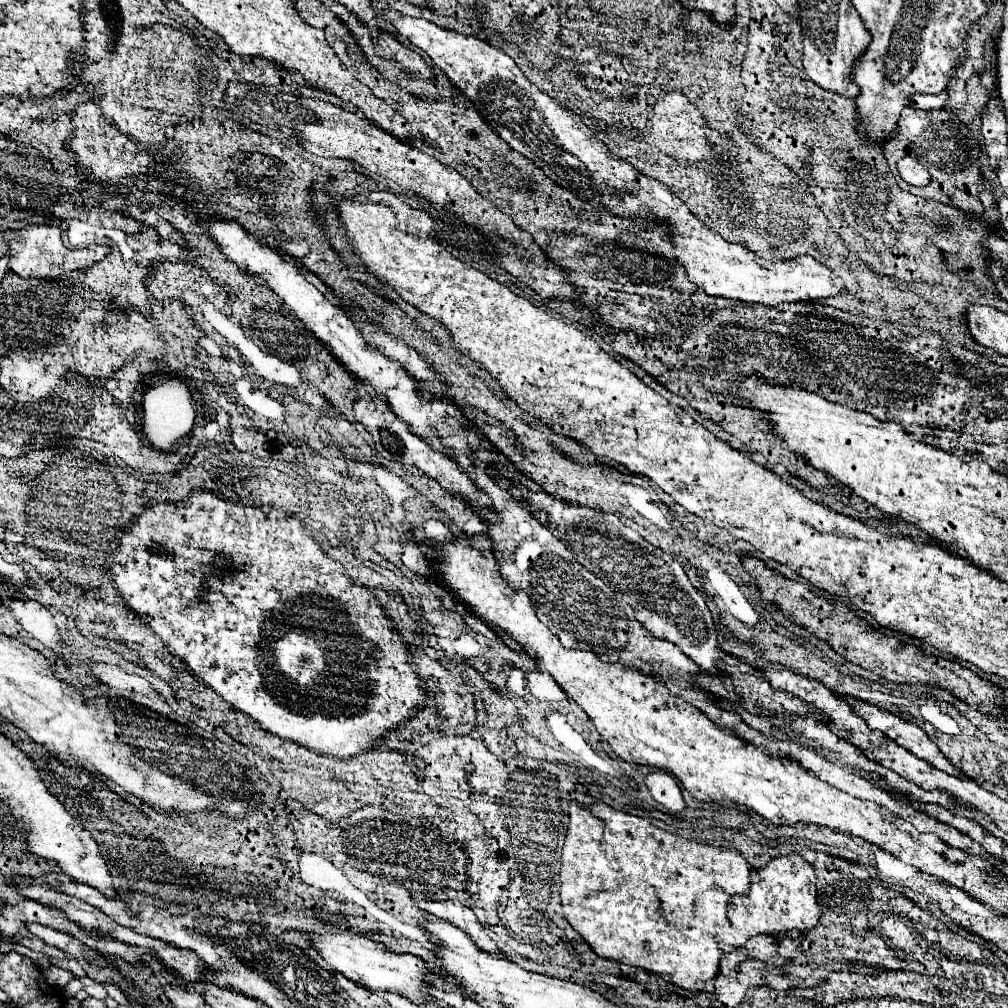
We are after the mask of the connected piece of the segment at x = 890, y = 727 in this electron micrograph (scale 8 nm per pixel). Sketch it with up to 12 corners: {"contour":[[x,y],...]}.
{"contour":[[857,697],[847,703],[871,729],[949,775],[959,769],[917,725]]}

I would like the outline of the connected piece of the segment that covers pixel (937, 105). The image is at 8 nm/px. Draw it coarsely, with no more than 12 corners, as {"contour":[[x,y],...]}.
{"contour":[[945,91],[939,95],[913,95],[909,107],[933,111],[943,109]]}

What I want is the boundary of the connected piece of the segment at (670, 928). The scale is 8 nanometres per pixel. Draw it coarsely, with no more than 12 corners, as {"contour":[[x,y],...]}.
{"contour":[[569,809],[563,917],[713,991],[723,951],[817,925],[801,853]]}

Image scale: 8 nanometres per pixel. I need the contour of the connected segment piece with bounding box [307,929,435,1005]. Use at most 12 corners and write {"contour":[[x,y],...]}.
{"contour":[[307,931],[335,971],[427,1005],[435,973],[351,933]]}

